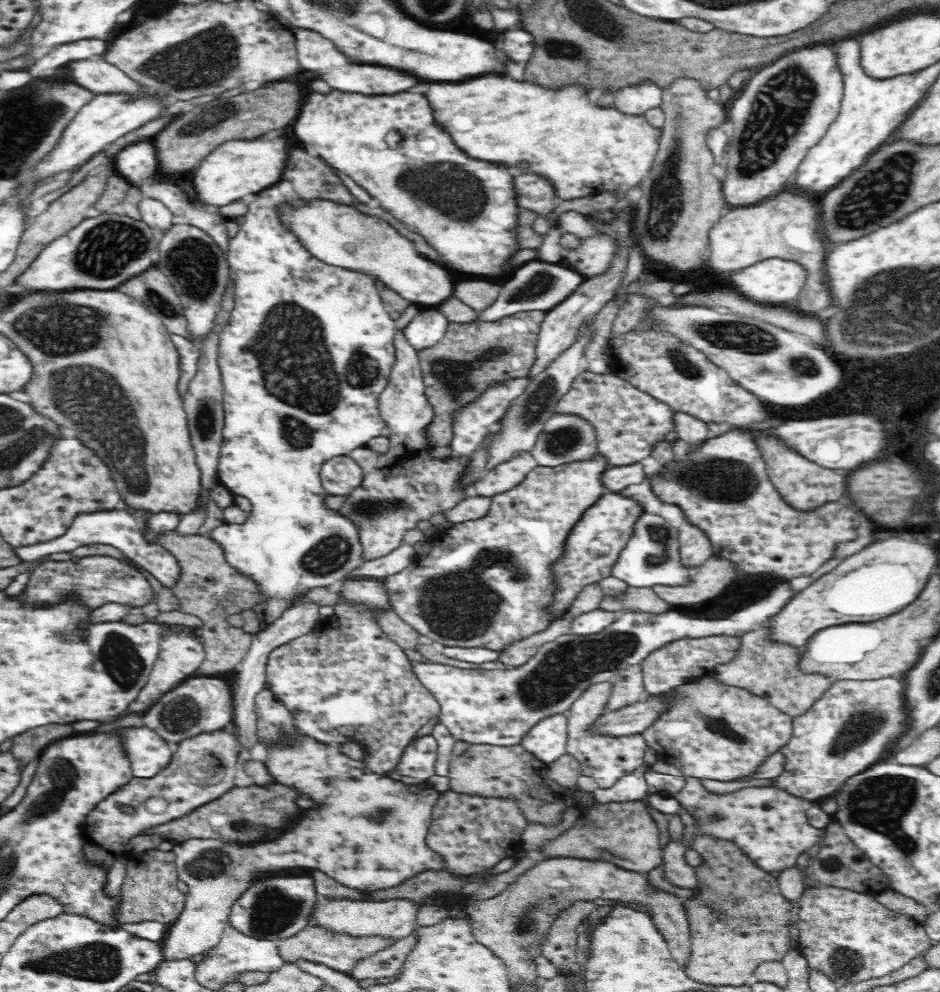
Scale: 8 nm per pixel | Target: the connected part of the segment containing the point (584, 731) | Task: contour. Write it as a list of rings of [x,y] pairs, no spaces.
[[[609,682],[590,685],[574,701],[574,704],[571,704],[567,714],[567,753],[578,759],[581,764],[581,774],[592,776],[600,788],[614,786],[619,778],[642,766],[645,763],[644,754],[647,747],[642,734],[616,737],[597,734],[591,730],[595,720],[608,711],[607,702],[611,695],[611,685]]]

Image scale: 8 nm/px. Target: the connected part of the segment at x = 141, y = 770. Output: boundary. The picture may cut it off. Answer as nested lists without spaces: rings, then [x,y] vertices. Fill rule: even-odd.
[[[144,726],[118,728],[118,732],[122,732],[131,772],[138,779],[150,779],[170,763],[176,744],[167,742],[155,730]]]

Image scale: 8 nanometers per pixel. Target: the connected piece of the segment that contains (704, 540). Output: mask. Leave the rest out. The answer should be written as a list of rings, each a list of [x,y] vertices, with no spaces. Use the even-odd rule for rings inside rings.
[[[685,517],[679,526],[678,539],[679,556],[685,566],[702,567],[714,552],[708,536],[702,532],[702,529],[694,527]]]

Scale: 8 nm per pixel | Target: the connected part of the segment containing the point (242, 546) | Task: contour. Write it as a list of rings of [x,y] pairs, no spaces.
[[[149,138],[128,144],[114,156],[112,161],[114,162],[116,172],[124,176],[131,184],[136,185],[143,193],[143,196],[163,202],[172,211],[174,216],[184,216],[184,218],[188,219],[188,224],[194,225],[206,232],[222,252],[226,253],[227,261],[231,266],[231,278],[237,284],[234,291],[234,310],[231,312],[228,325],[221,330],[218,345],[218,364],[221,370],[221,382],[224,385],[223,406],[225,413],[225,423],[222,429],[224,442],[222,442],[222,452],[220,452],[220,458],[218,458],[218,478],[232,492],[246,496],[252,503],[253,510],[245,524],[229,525],[223,523],[210,530],[207,534],[216,543],[220,543],[226,562],[230,566],[234,567],[236,571],[252,577],[254,583],[258,584],[258,589],[260,589],[262,594],[262,603],[254,604],[252,610],[262,630],[275,620],[278,620],[286,609],[297,605],[302,600],[302,596],[305,596],[306,592],[310,589],[328,587],[334,584],[334,582],[338,582],[338,580],[344,580],[350,576],[350,573],[354,569],[362,566],[364,562],[362,558],[362,545],[360,544],[360,538],[358,538],[358,526],[350,521],[349,518],[341,516],[341,514],[336,514],[336,512],[330,512],[328,508],[324,508],[324,498],[328,496],[328,493],[324,491],[324,487],[322,487],[317,477],[322,464],[326,460],[333,459],[336,456],[349,456],[355,449],[368,446],[369,440],[376,438],[376,436],[389,436],[390,429],[386,421],[382,420],[378,402],[380,394],[388,388],[390,373],[396,362],[394,337],[398,329],[394,320],[384,310],[384,302],[380,299],[371,276],[367,276],[363,272],[342,272],[346,268],[334,267],[333,264],[328,264],[330,268],[326,268],[326,264],[318,264],[318,260],[310,260],[310,256],[306,256],[306,250],[302,250],[302,248],[298,248],[298,244],[294,244],[294,238],[296,240],[298,238],[289,228],[281,226],[279,214],[277,214],[277,206],[280,203],[295,202],[291,202],[292,199],[288,199],[282,195],[282,192],[278,189],[278,184],[272,185],[262,190],[256,196],[249,198],[249,208],[245,214],[245,222],[240,226],[241,230],[236,236],[231,238],[227,232],[227,219],[220,216],[217,212],[208,212],[205,208],[191,202],[190,197],[188,197],[188,194],[182,187],[174,183],[174,175],[162,175],[162,172],[158,171],[157,148],[153,147]]]

